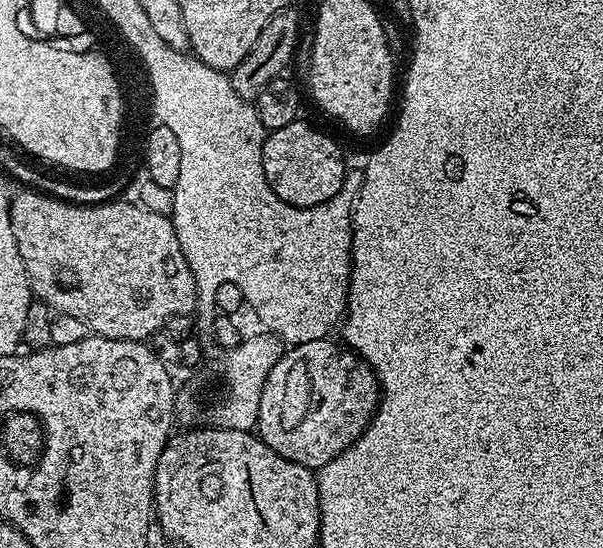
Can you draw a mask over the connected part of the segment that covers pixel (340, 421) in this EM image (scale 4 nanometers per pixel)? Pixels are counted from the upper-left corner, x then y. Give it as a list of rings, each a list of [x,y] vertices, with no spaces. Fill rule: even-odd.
[[[335,338],[319,339],[318,341],[306,341],[289,346],[285,350],[277,364],[270,369],[269,376],[266,377],[265,385],[262,386],[261,404],[258,405],[258,415],[255,430],[260,436],[260,440],[266,445],[270,445],[270,449],[274,449],[274,453],[278,453],[282,457],[286,457],[286,461],[294,461],[303,467],[311,467],[319,469],[326,466],[330,461],[334,461],[334,457],[338,457],[346,449],[350,449],[350,445],[354,445],[354,441],[358,441],[358,437],[365,429],[368,423],[376,413],[377,407],[380,405],[380,382],[376,380],[376,374],[372,371],[369,363],[361,361],[356,352],[349,349],[343,342],[337,341]]]

